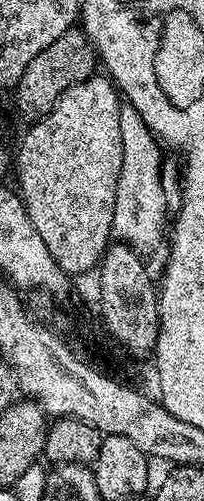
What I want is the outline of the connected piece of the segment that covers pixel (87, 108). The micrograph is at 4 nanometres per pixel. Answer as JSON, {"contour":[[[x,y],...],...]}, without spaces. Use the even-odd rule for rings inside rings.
{"contour":[[[102,74],[92,75],[84,82],[64,90],[50,113],[43,120],[33,121],[27,127],[30,129],[18,148],[18,156],[16,152],[16,188],[22,197],[28,218],[32,226],[36,226],[36,234],[44,238],[48,254],[52,254],[58,265],[74,278],[89,268],[97,269],[112,240],[116,190],[124,162],[123,107],[114,81]]]}

